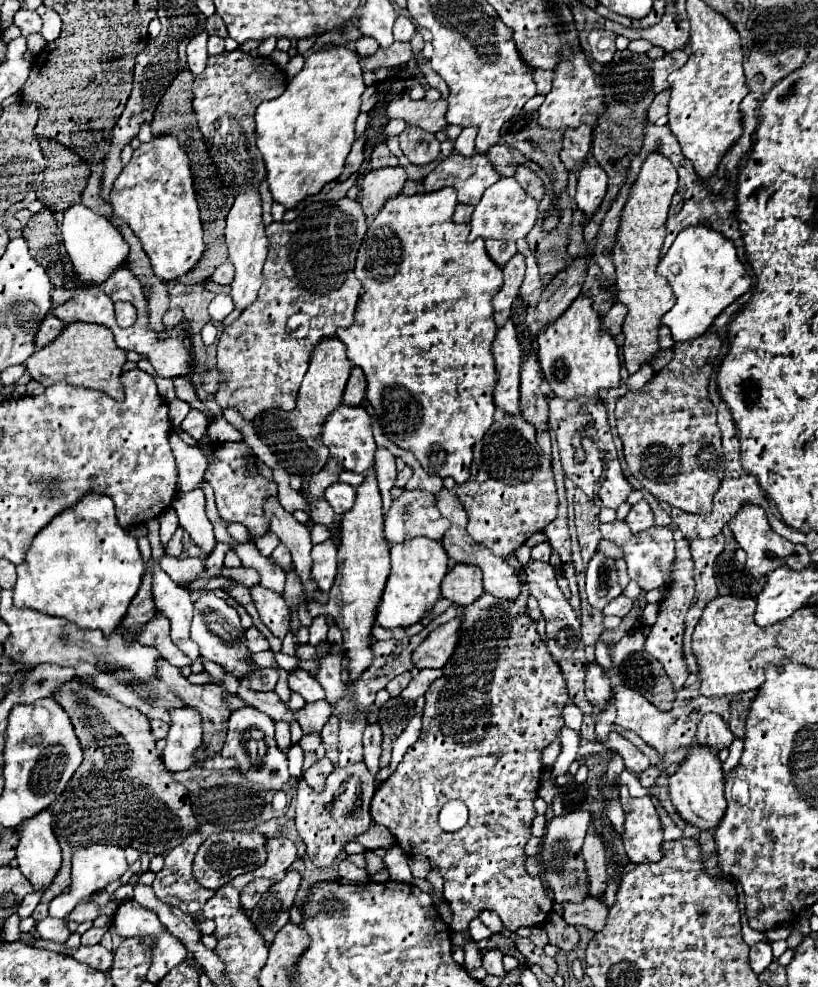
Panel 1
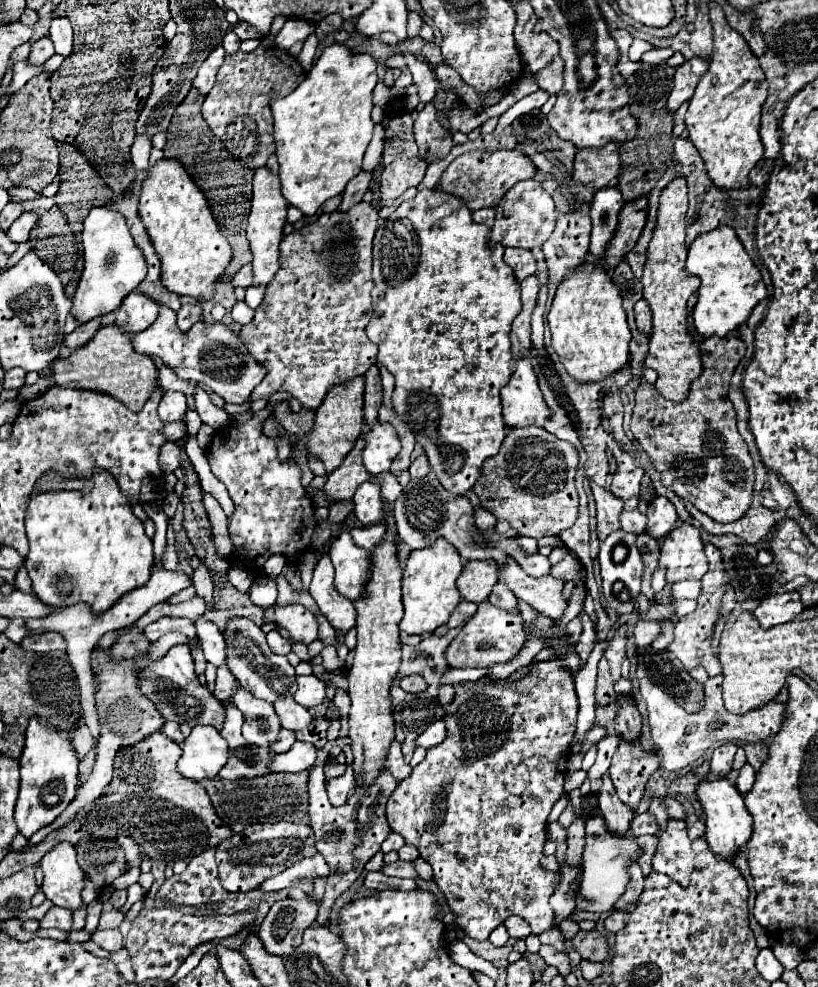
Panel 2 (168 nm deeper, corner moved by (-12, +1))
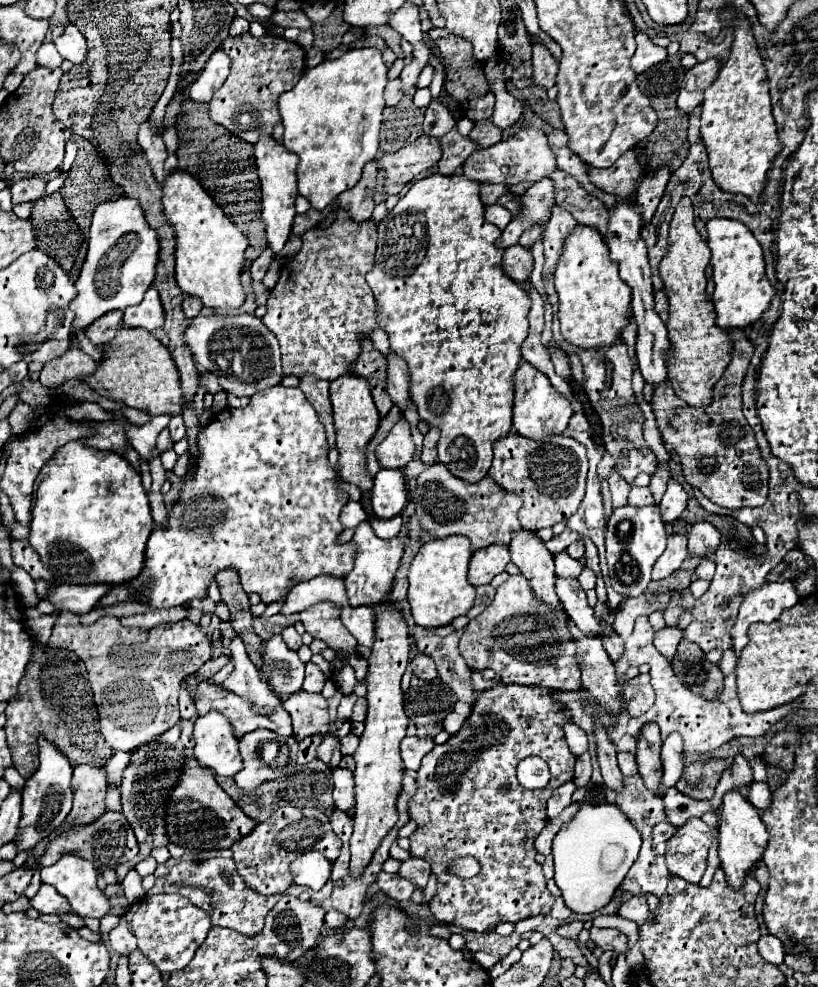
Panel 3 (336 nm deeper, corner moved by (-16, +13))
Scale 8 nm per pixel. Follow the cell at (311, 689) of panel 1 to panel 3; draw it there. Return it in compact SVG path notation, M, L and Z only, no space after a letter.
M306 663L306 677L304 677L304 691L308 693L320 693L324 687L324 673L314 665L314 663Z

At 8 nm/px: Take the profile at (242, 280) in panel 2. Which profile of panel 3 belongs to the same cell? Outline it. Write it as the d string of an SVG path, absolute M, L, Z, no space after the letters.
M268 247L268 249L264 249L262 255L252 263L252 269L250 269L250 271L252 271L252 279L254 279L254 281L262 281L272 261L274 261L274 251Z

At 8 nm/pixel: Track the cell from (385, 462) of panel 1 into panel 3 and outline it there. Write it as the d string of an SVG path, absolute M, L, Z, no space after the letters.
M388 353L388 393L392 397L392 403L400 405L400 409L406 409L408 397L410 397L410 381L408 381L408 367L406 361L402 361L396 353Z

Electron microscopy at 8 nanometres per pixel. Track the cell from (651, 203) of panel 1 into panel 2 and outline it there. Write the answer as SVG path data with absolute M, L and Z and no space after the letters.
M672 179L660 193L660 205L656 213L656 227L652 231L652 239L648 245L648 261L644 263L644 273L640 277L644 285L644 299L652 309L652 333L650 333L650 349L644 365L658 373L654 387L660 395L670 401L680 401L686 397L692 379L696 379L702 371L700 365L700 347L692 341L686 329L686 303L688 297L696 291L696 277L684 273L686 261L686 245L684 245L684 229L686 229L686 179Z

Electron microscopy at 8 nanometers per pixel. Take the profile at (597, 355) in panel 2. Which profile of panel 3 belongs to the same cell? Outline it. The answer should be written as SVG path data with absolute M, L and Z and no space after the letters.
M576 225L574 231L566 235L564 249L554 271L554 285L560 299L558 319L568 343L582 349L612 345L628 325L632 301L630 289L628 283L620 279L618 265L610 259L606 239L596 227Z

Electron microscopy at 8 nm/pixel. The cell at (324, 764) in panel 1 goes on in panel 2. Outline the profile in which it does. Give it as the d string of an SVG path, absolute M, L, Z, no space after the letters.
M347 753L346 758L344 775L326 781L326 789L328 789L328 797L330 797L332 805L342 805L348 799L348 795L352 793L352 789L356 787L356 777L352 771L352 754Z

